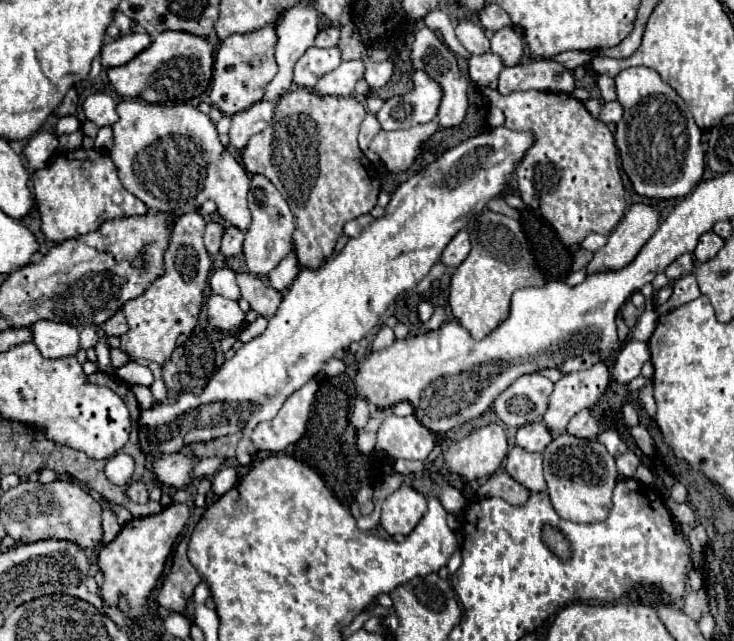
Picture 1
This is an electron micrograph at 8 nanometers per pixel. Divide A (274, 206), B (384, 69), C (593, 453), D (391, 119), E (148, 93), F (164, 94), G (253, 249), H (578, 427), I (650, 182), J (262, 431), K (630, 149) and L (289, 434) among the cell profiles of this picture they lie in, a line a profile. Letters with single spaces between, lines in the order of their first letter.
A G
B
C
D
E F
H
I K
J L

